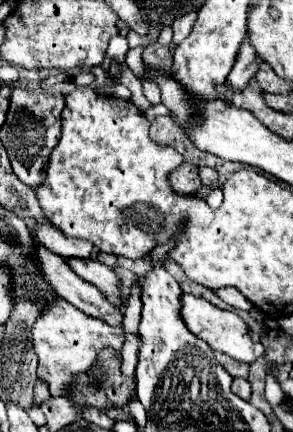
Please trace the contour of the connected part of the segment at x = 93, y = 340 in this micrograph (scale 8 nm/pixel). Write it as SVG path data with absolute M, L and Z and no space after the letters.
M56 300L52 306L48 306L48 312L44 312L36 320L32 328L32 340L40 358L38 378L48 382L52 396L64 396L64 382L70 382L74 374L90 370L104 346L112 346L116 350L122 348L124 330L120 326L110 326L104 320L84 314L66 300Z

